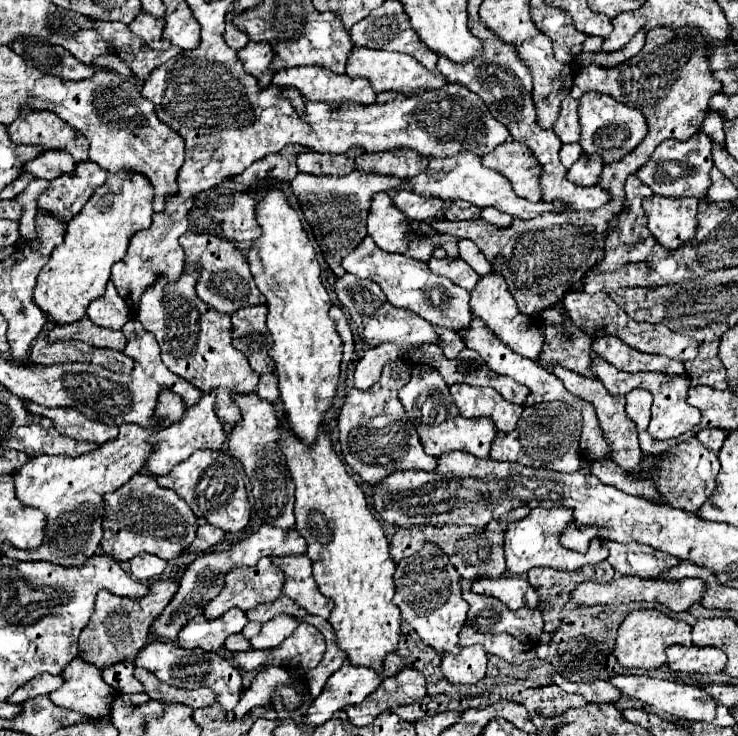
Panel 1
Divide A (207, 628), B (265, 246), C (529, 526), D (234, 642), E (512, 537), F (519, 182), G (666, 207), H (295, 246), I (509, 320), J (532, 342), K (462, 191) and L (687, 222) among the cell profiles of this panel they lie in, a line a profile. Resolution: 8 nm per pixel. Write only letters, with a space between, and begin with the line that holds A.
A
B H
C E
D
F
G L
I J
K

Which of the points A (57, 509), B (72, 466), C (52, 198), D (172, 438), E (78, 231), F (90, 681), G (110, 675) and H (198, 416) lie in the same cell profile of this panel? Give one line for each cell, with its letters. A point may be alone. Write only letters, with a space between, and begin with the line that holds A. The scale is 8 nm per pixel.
A B
C
D H
E
F
G

